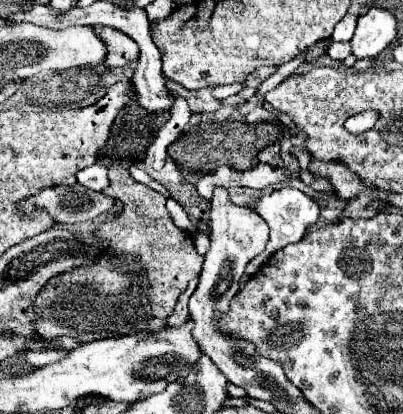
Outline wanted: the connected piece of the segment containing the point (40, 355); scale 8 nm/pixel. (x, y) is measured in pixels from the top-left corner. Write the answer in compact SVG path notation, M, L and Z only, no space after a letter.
M25 351L21 357L25 359L27 365L31 367L41 367L47 363L53 363L57 359L61 359L67 351Z

